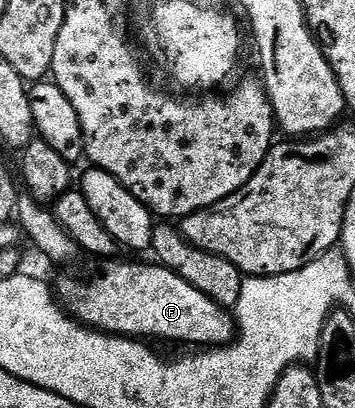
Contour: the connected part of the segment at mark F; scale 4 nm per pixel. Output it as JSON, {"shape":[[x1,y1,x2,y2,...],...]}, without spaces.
{"shape":[[104,259,85,277,64,273,54,281,54,292,60,308,69,317,109,335,148,339,161,337,164,341,181,341,192,347,227,345,236,335,233,314,214,299,202,295,198,287,190,287,186,279,159,263,143,265,140,261]]}

